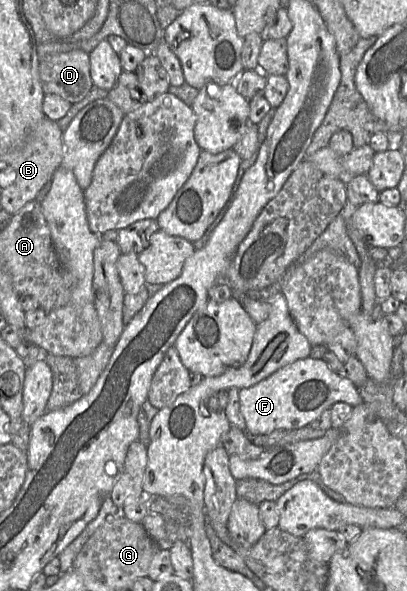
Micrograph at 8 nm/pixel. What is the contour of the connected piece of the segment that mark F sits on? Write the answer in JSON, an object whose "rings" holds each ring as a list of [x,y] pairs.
{"rings":[[[309,357],[296,360],[256,385],[239,391],[240,410],[246,432],[255,435],[305,427],[337,402],[355,407],[364,401],[359,389],[350,380],[340,377],[322,359]]]}

